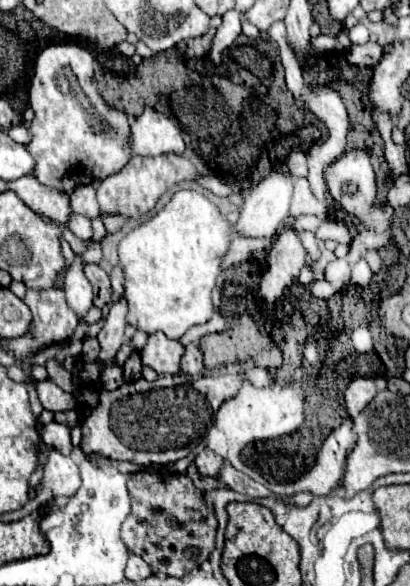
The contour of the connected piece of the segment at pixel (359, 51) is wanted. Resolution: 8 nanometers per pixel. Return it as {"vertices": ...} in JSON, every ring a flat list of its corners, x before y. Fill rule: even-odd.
{"vertices":[[366,42,362,46,352,46,348,50,348,62,356,66,376,66,384,54,384,48,378,42]]}

